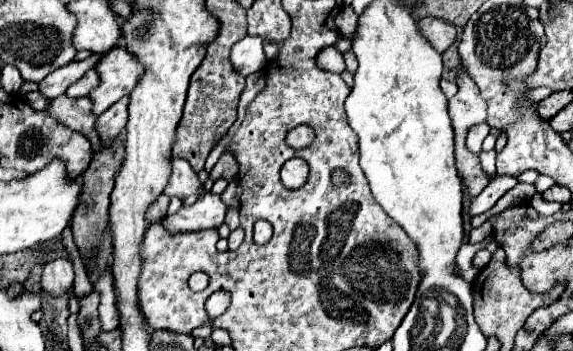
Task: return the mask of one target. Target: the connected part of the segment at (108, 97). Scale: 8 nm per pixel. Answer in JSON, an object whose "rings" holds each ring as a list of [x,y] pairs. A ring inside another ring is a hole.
{"rings":[[[119,45],[103,55],[101,63],[97,65],[97,73],[101,75],[101,83],[89,97],[93,99],[93,111],[101,115],[115,101],[133,91],[133,87],[143,77],[145,67],[125,45]]]}

